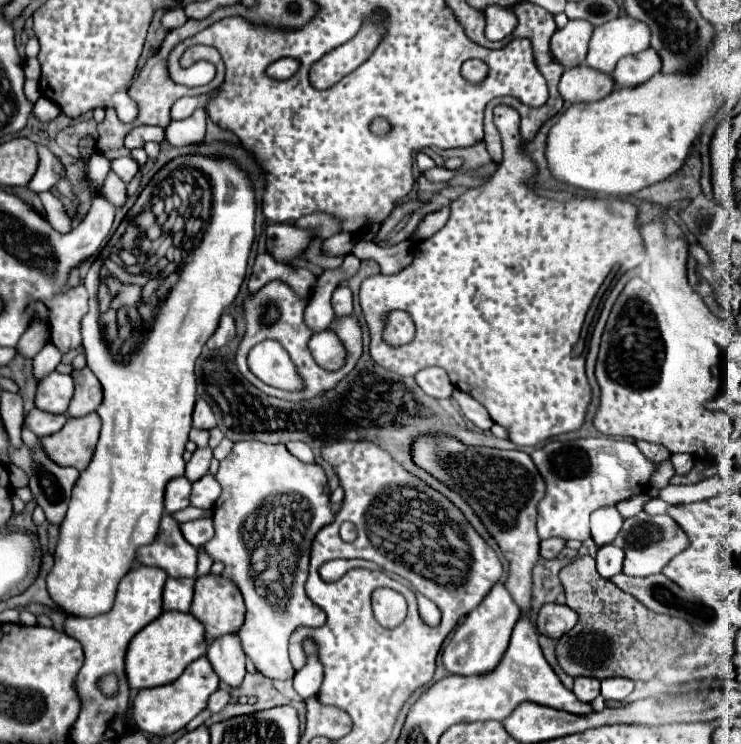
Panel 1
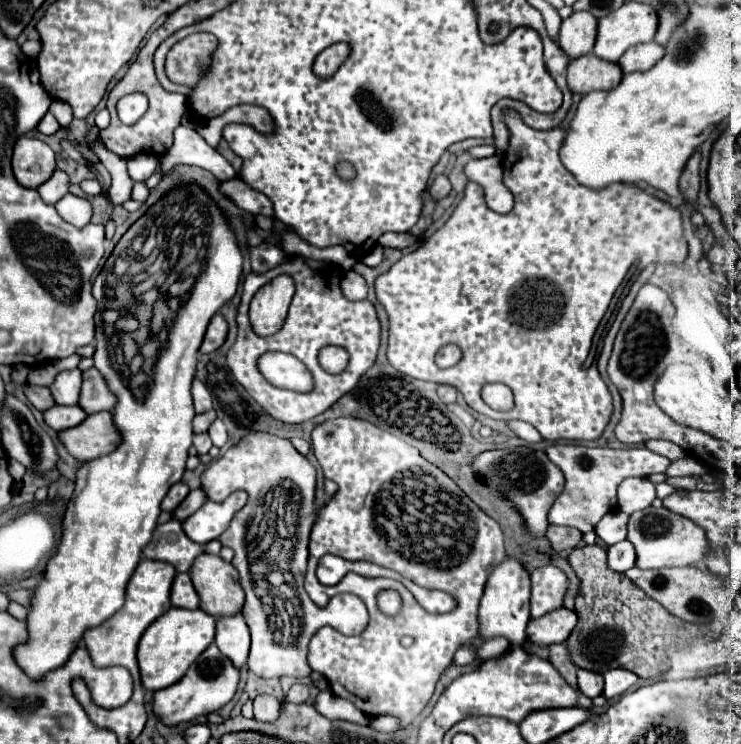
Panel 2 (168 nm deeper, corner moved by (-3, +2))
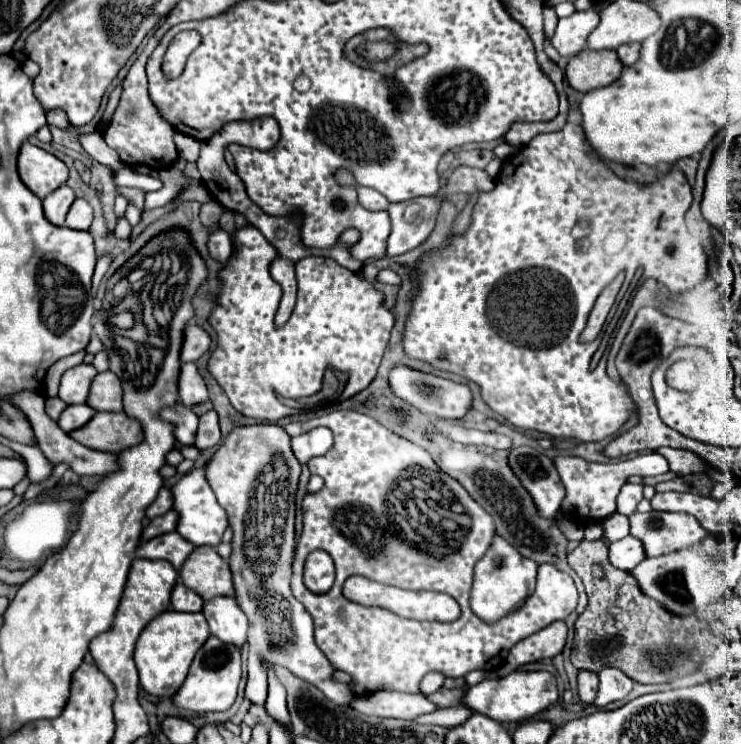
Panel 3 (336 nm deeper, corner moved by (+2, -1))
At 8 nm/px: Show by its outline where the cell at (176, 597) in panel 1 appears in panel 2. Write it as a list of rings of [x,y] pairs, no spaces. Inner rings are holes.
[[[177,574],[171,586],[171,604],[177,608],[199,608],[199,598],[197,592],[191,584],[189,574]]]

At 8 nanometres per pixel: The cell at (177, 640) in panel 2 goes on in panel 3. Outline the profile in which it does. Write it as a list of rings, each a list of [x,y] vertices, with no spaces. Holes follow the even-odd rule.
[[[168,609],[154,621],[150,621],[148,627],[140,633],[134,651],[142,689],[156,697],[172,697],[182,687],[192,659],[196,651],[204,645],[208,635],[208,623],[202,613],[178,613]]]

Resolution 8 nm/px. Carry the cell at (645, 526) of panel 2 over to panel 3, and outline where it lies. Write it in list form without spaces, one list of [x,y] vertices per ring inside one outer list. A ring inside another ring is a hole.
[[[632,513],[630,533],[644,543],[648,557],[666,555],[690,547],[706,537],[696,517],[688,513]]]

